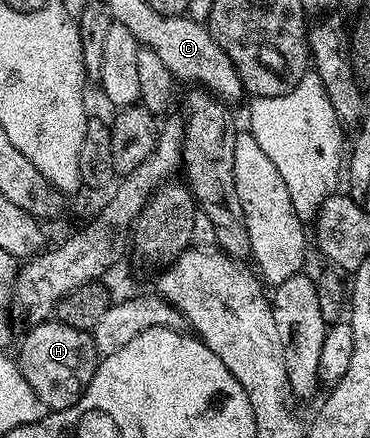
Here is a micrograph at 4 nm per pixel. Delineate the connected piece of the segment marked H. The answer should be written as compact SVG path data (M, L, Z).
M57 320L37 322L20 342L18 361L26 384L49 411L70 408L86 392L98 365L96 345L91 333Z

